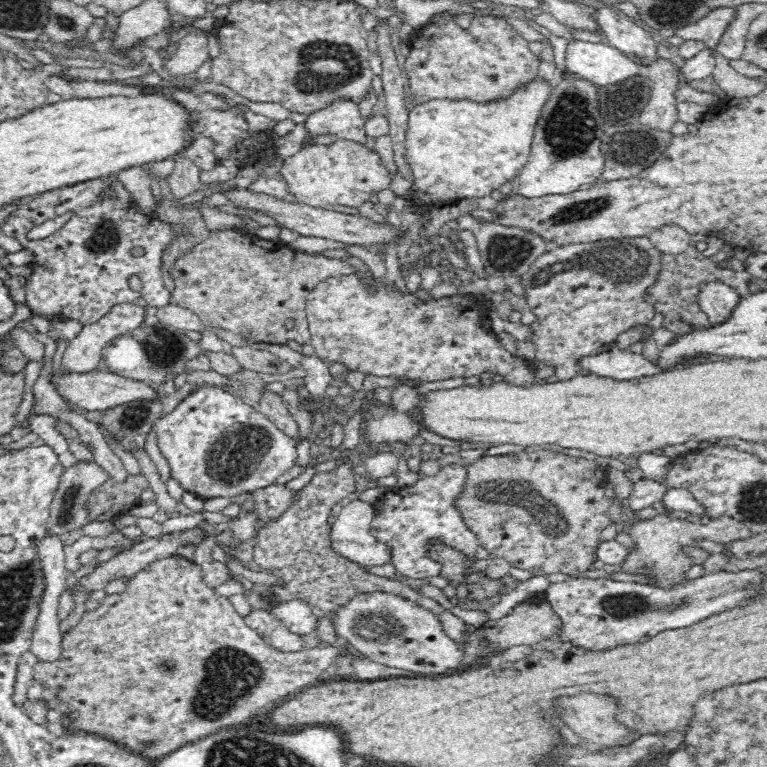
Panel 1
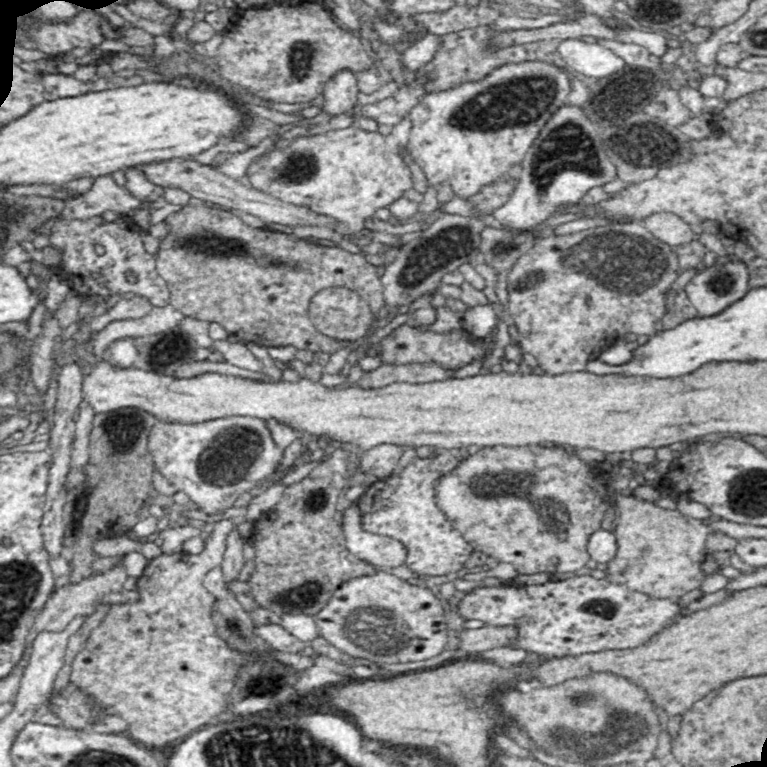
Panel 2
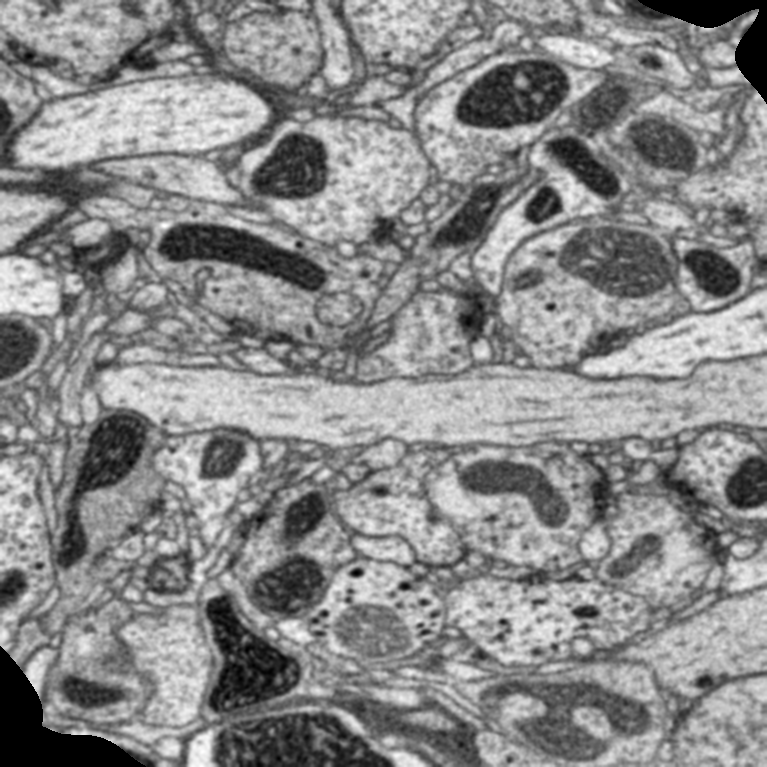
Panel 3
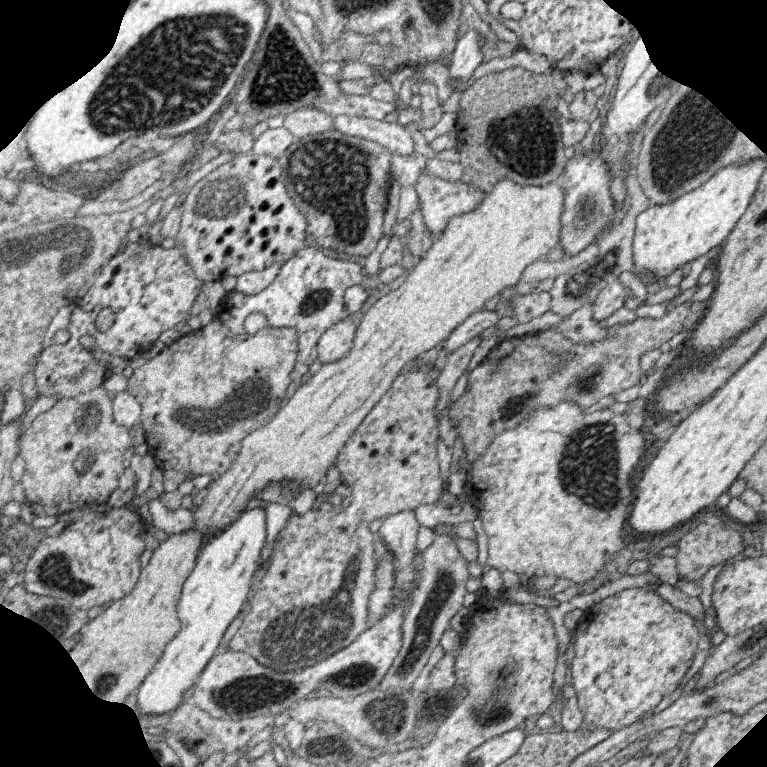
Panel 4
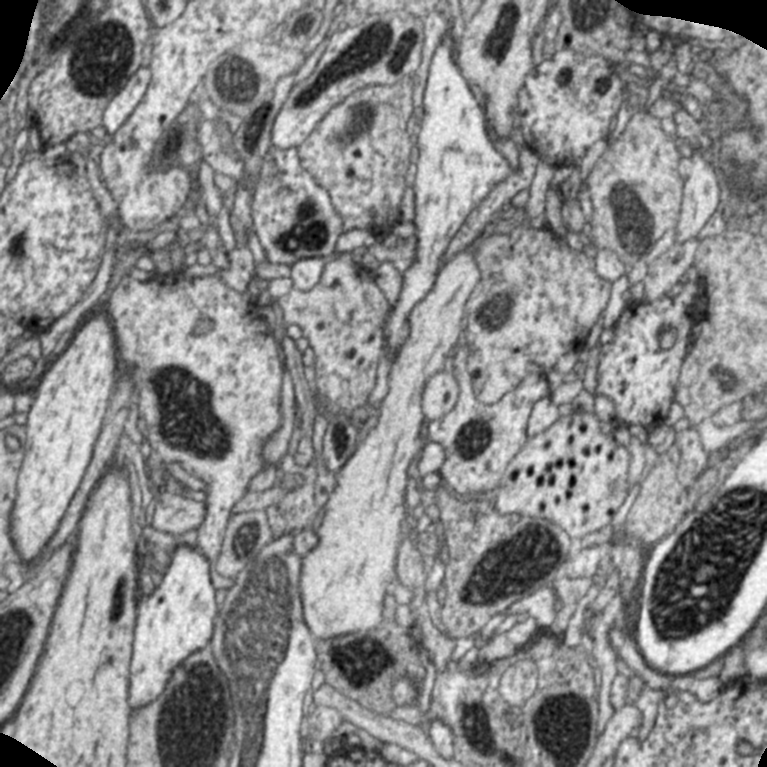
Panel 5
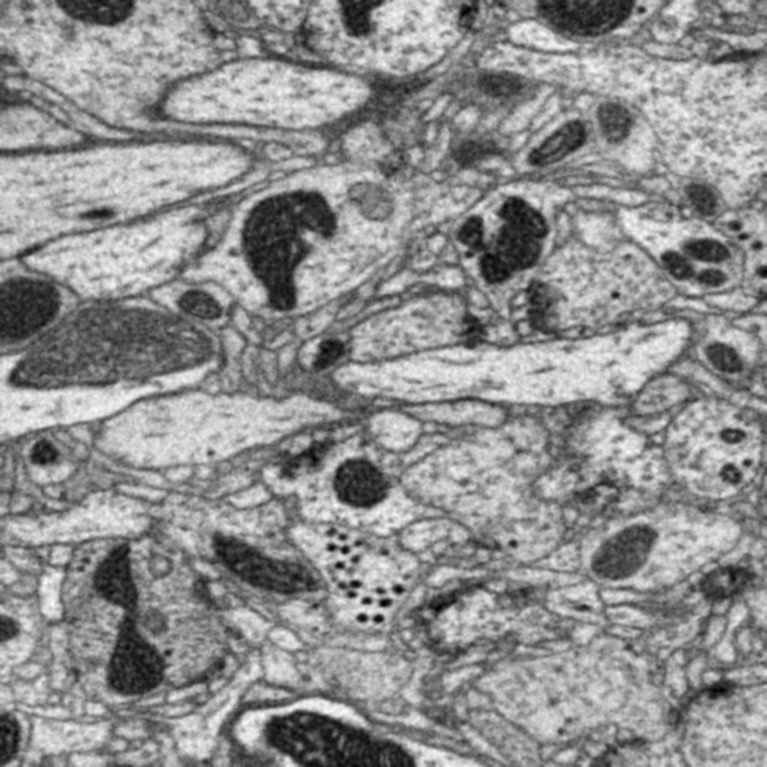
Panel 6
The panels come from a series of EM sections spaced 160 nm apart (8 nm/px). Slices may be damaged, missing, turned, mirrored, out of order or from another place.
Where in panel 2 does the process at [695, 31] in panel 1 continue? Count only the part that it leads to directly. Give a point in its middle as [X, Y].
[731, 8]

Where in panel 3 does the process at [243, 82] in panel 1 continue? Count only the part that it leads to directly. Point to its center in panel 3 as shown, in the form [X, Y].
[285, 47]

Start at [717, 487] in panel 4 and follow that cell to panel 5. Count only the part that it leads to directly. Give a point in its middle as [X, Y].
[64, 426]

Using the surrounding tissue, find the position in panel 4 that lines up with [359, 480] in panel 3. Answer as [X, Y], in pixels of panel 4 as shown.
[333, 298]

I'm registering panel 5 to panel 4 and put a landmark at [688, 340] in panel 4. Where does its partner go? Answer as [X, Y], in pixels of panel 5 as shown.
[124, 549]

